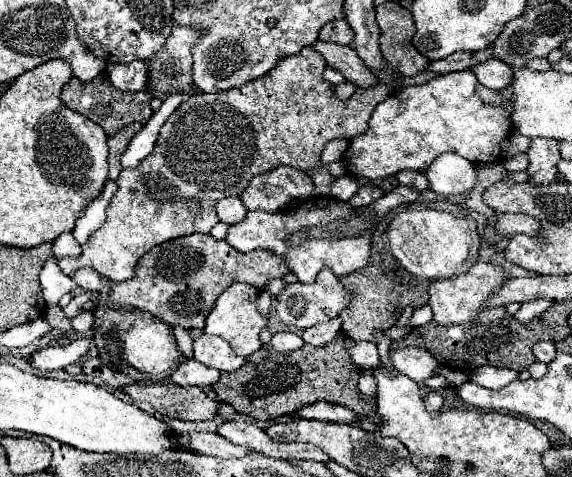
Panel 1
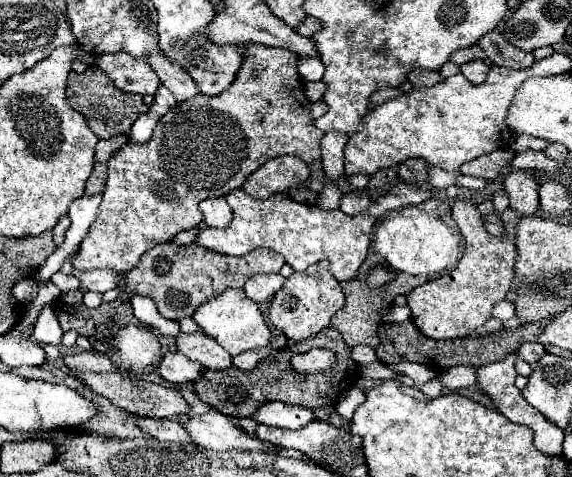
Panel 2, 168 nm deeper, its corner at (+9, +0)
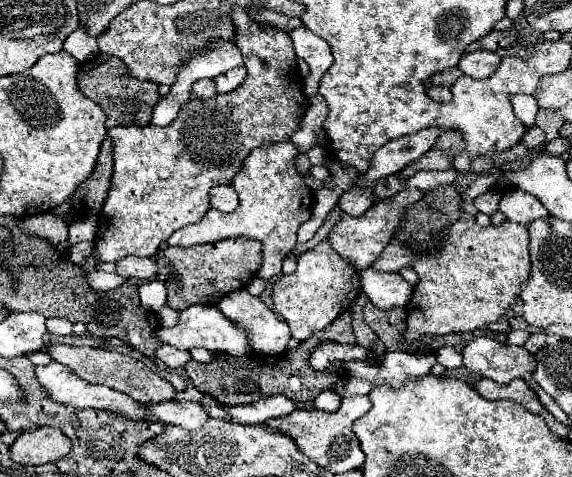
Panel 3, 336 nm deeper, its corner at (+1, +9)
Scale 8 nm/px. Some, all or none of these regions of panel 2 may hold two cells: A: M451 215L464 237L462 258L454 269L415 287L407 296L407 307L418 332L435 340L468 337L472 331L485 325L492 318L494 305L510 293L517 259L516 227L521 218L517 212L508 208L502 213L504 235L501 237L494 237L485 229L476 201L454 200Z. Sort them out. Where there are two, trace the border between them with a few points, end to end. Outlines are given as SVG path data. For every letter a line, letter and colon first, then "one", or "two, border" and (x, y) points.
A: one

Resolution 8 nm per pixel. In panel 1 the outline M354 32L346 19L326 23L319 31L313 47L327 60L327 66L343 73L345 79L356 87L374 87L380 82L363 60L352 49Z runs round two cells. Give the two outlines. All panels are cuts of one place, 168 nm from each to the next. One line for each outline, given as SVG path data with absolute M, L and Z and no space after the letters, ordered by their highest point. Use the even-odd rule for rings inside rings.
M338 19L326 23L319 31L318 40L352 46L354 32L346 19Z
M317 40L313 47L325 57L327 66L343 73L345 79L356 87L374 87L380 82L378 77L365 66L352 46Z

